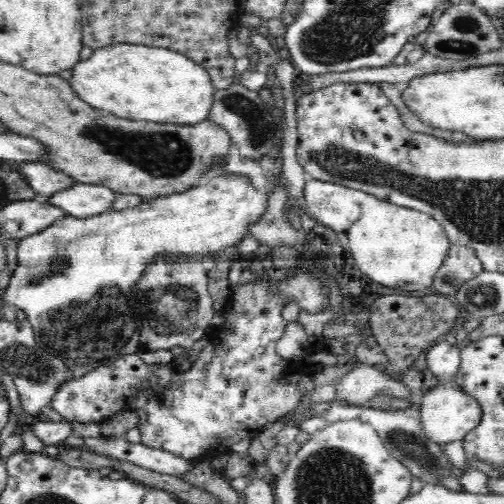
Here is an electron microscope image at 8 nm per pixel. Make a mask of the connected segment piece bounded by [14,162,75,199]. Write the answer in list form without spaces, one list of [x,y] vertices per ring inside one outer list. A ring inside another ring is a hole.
[[[22,162],[14,164],[24,175],[28,184],[37,192],[39,198],[50,198],[54,192],[66,190],[75,183],[64,172],[56,170],[46,162]]]

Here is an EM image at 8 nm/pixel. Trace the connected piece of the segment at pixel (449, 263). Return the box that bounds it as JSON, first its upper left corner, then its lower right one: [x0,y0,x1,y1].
[432,245,484,295]

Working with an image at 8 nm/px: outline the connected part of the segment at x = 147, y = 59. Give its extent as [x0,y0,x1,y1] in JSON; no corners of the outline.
[68,44,216,125]

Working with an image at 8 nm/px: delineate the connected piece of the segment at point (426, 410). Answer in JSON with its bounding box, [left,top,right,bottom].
[419,385,483,444]

